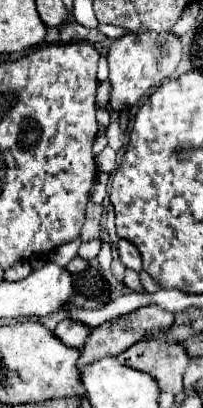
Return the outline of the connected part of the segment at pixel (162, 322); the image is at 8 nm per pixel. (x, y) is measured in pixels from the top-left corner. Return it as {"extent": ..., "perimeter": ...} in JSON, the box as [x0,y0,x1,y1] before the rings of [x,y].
{"extent":[77,306,175,373],"perimeter":[[[145,306],[145,308],[139,308],[135,310],[131,316],[121,316],[108,321],[103,322],[98,326],[93,333],[88,337],[84,347],[85,351],[82,352],[82,362],[78,362],[77,369],[80,373],[82,368],[87,364],[99,360],[107,356],[117,356],[121,354],[123,350],[127,350],[131,344],[139,342],[143,338],[143,334],[155,326],[169,326],[175,322],[175,314],[173,312],[167,312],[159,306]]]}

